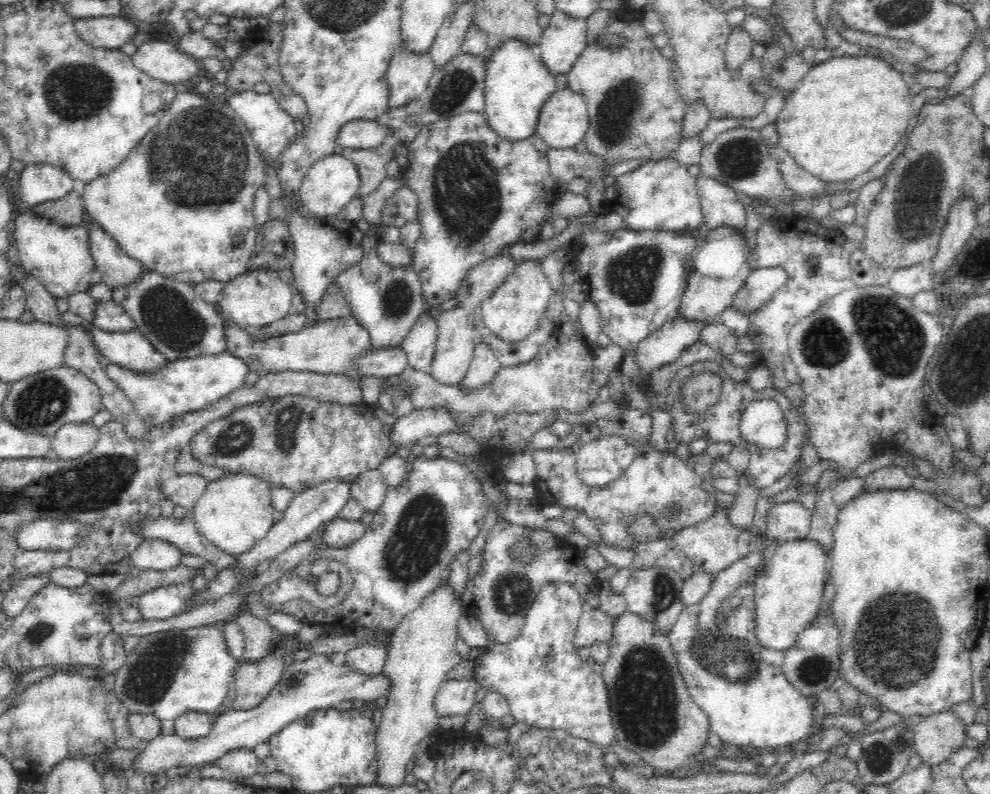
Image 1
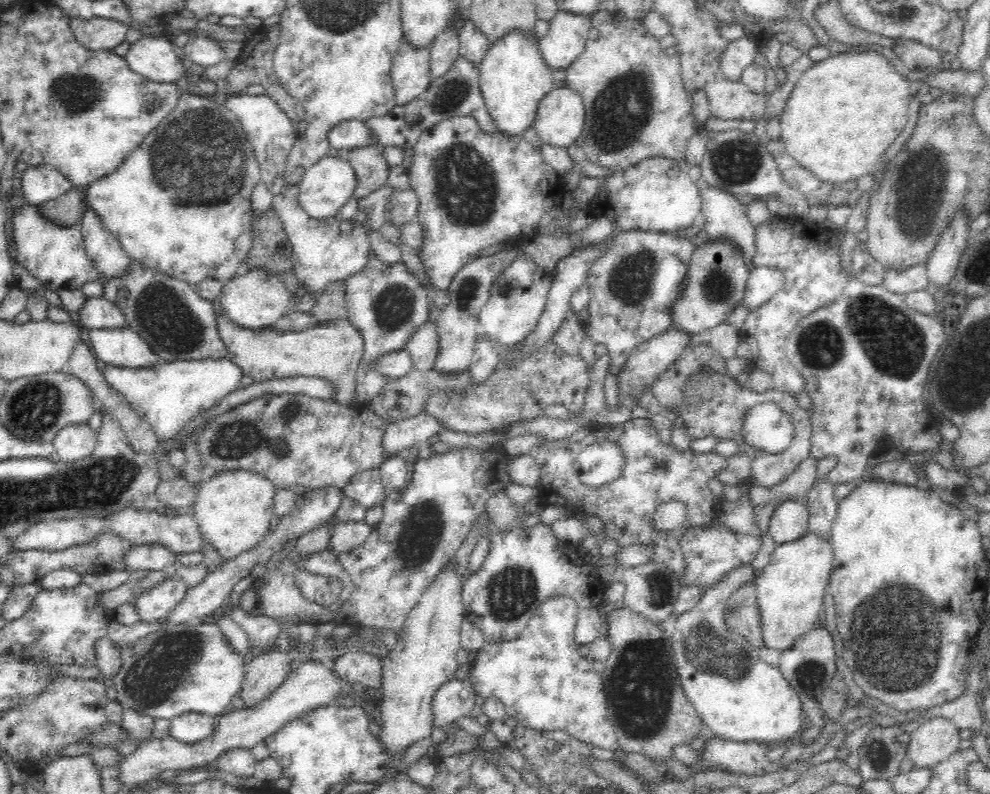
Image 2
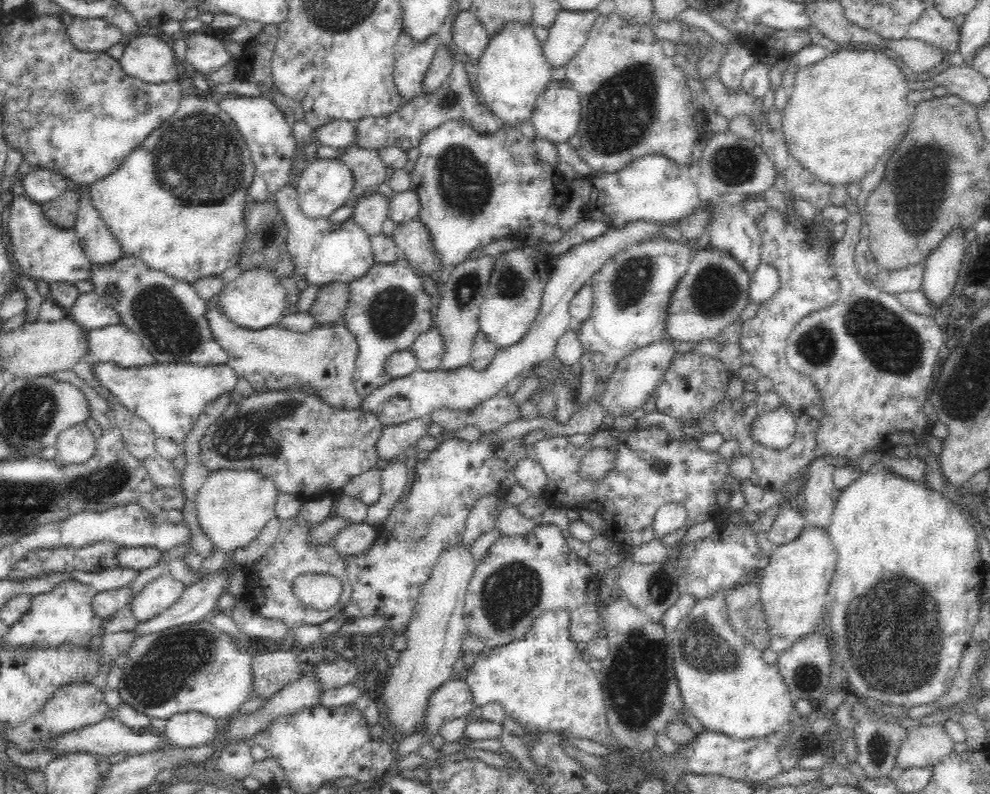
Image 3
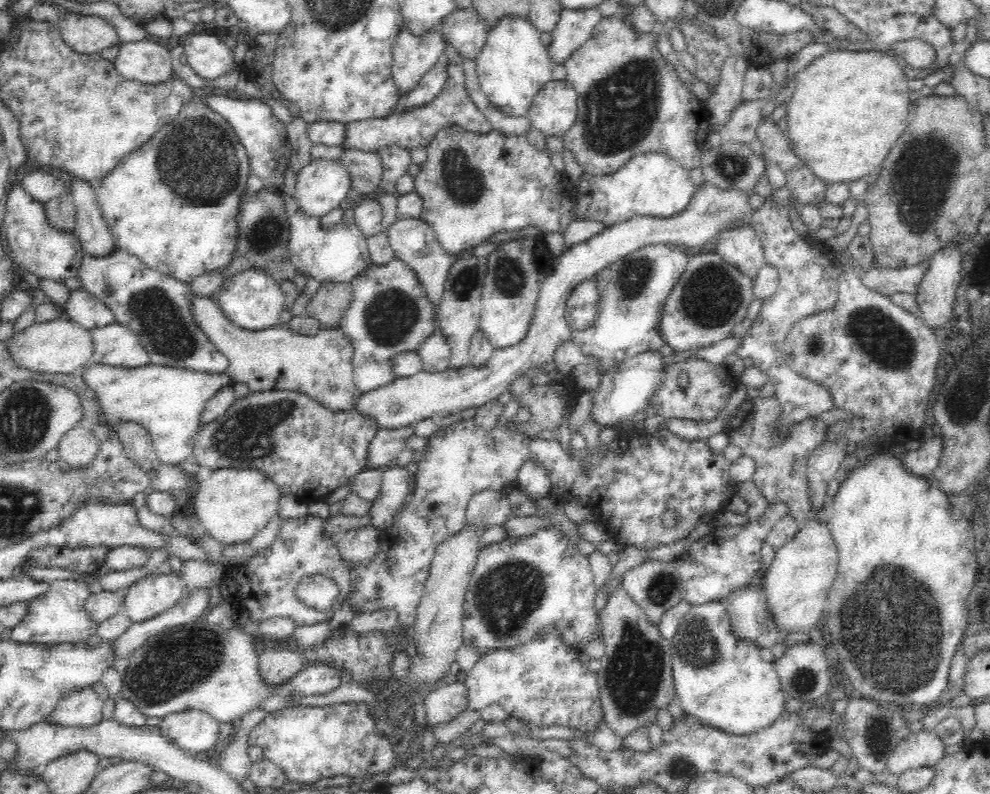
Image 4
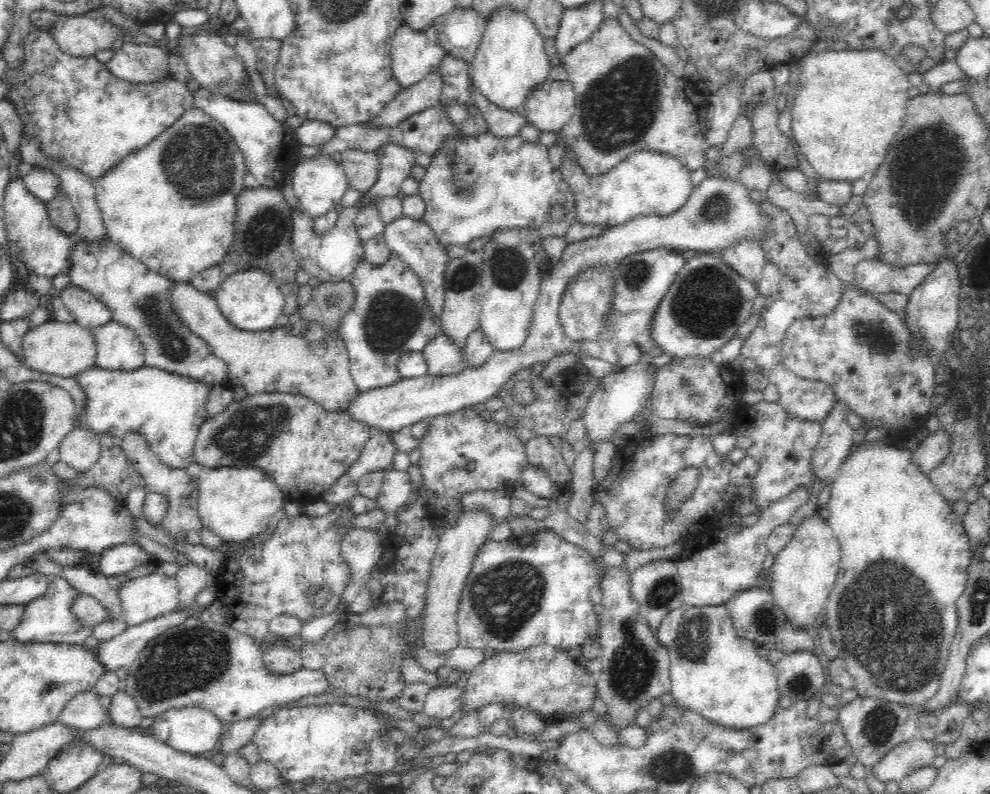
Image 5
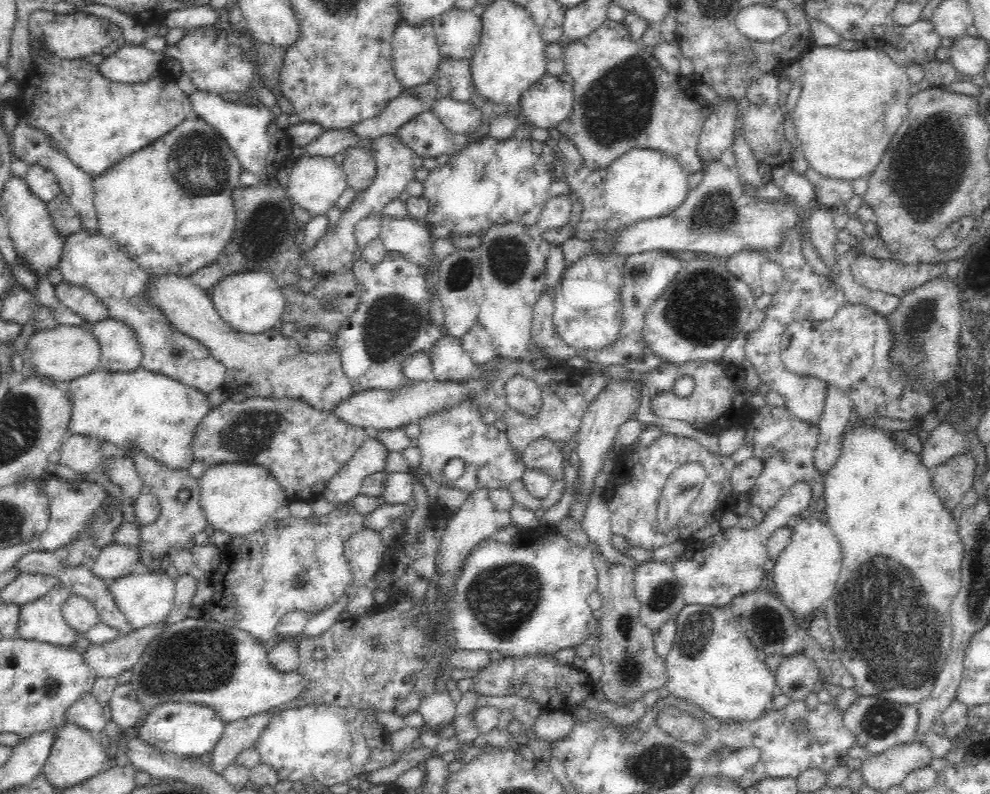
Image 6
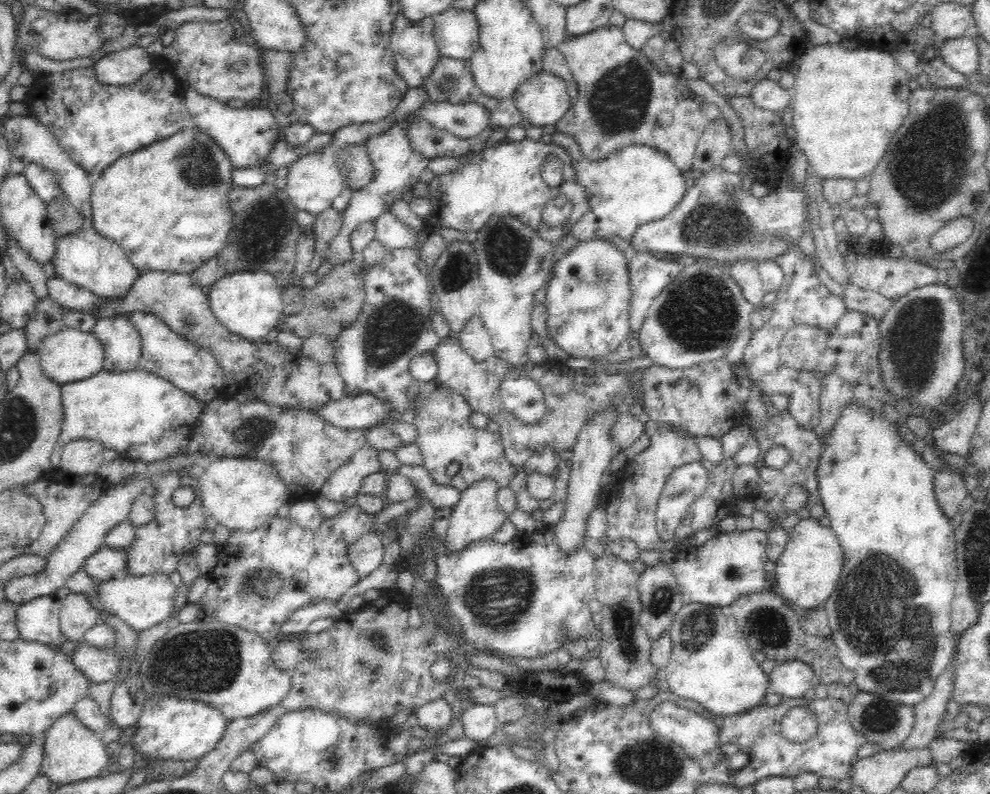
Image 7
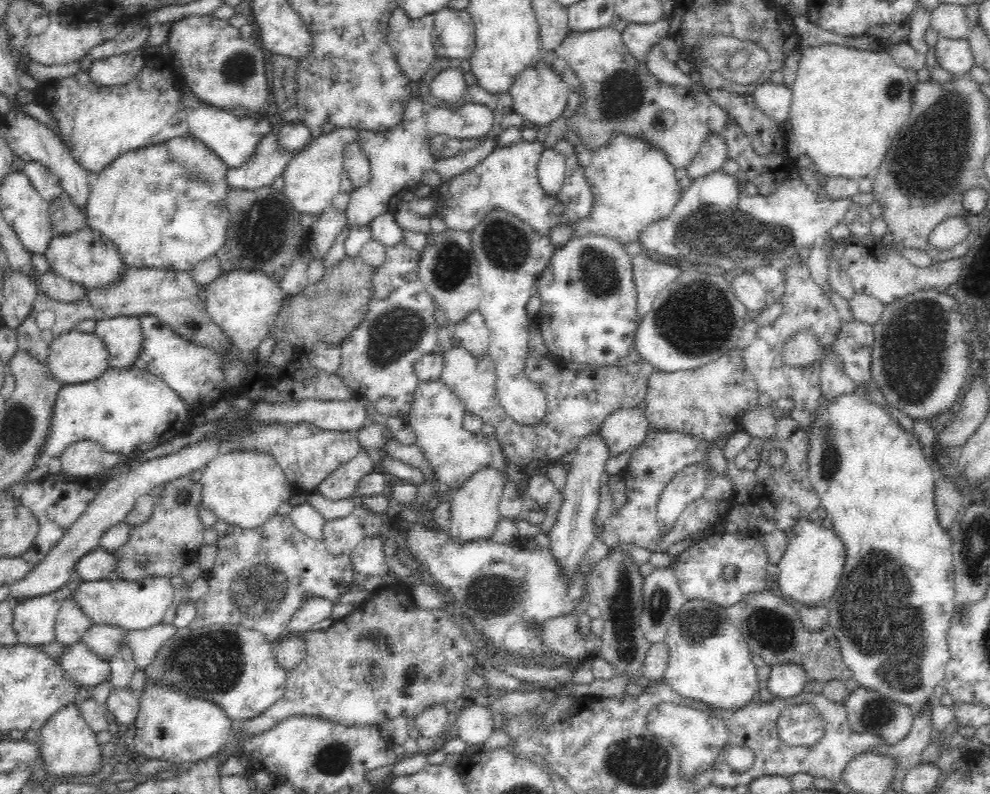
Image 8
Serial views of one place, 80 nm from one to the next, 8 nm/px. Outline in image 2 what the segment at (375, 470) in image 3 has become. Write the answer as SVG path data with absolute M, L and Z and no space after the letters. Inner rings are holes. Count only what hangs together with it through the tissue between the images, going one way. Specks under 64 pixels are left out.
M378 467L356 474L343 490L345 497L358 502L366 509L380 507L388 492L382 483Z

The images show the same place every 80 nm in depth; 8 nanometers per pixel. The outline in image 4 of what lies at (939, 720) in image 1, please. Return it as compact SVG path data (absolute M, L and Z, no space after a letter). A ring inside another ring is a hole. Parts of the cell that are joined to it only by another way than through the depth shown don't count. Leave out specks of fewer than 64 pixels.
M934 728L910 730L908 736L892 752L888 760L888 772L899 776L913 768L933 767L942 760L944 750L946 743Z

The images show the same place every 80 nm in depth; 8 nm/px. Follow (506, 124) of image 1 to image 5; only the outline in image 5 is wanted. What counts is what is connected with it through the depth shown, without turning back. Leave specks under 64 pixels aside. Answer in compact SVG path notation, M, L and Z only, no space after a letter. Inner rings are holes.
M501 9L495 13L486 22L486 30L469 72L477 90L492 104L524 115L530 94L550 80L550 70L554 67L546 54L544 39L525 13L516 13L509 9Z

